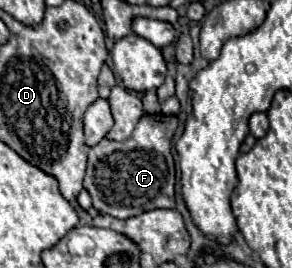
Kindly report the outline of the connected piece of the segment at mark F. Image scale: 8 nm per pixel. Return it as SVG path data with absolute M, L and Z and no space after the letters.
M144 114L132 136L124 142L114 142L114 140L100 140L96 146L90 148L88 152L88 168L86 168L86 180L84 188L92 196L92 206L100 214L108 214L114 218L130 218L138 216L148 210L156 208L174 208L174 160L172 160L172 138L178 126L176 116L164 116L164 114Z

